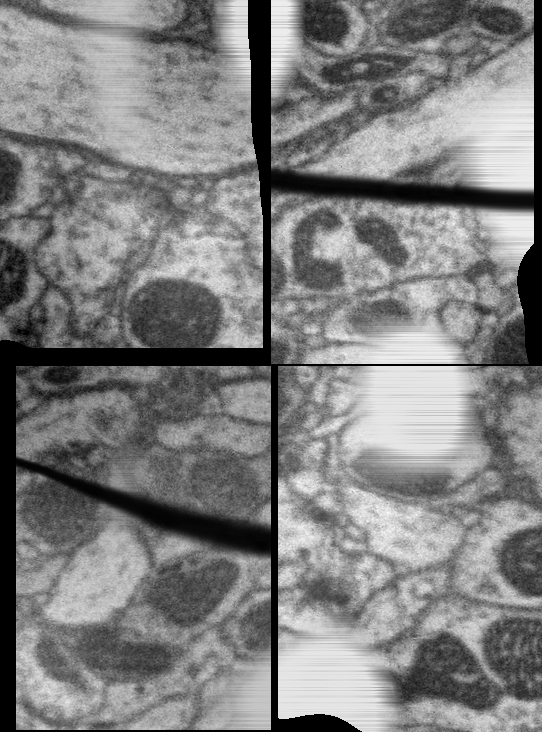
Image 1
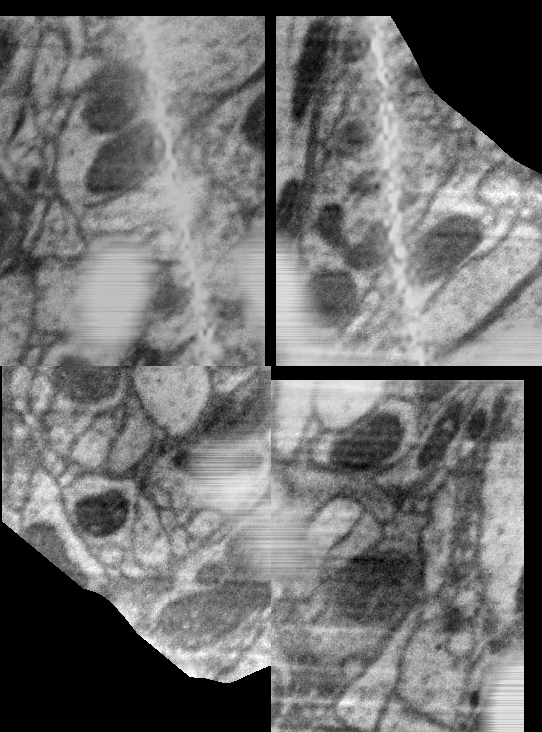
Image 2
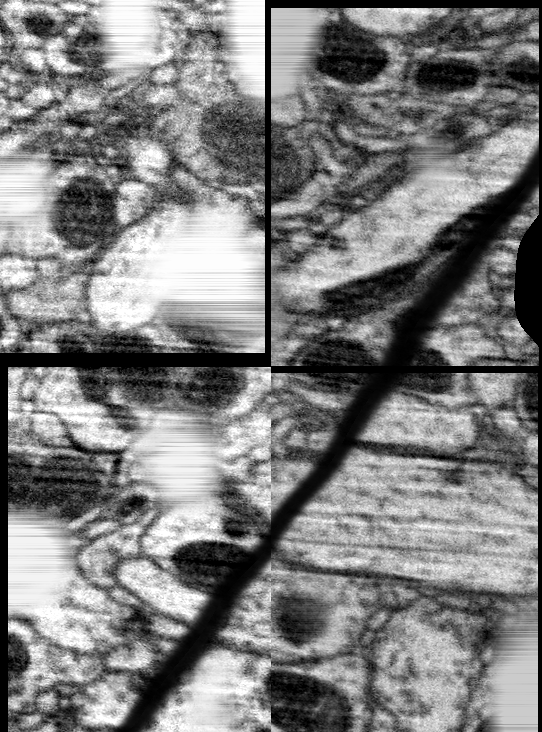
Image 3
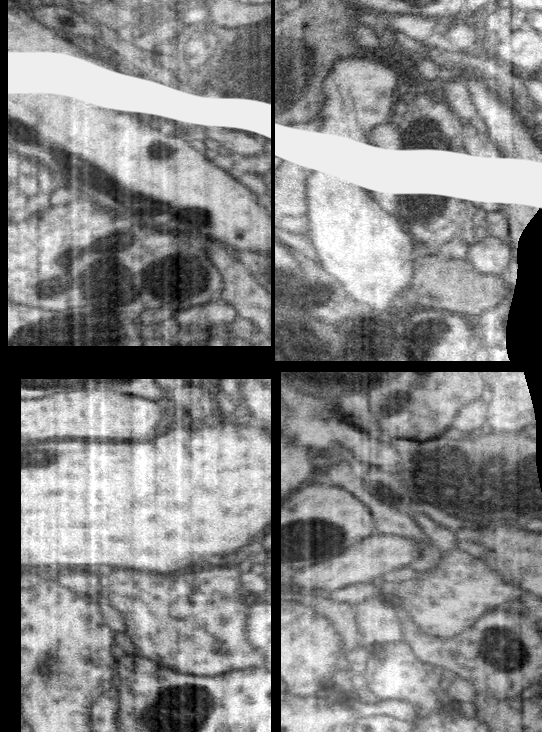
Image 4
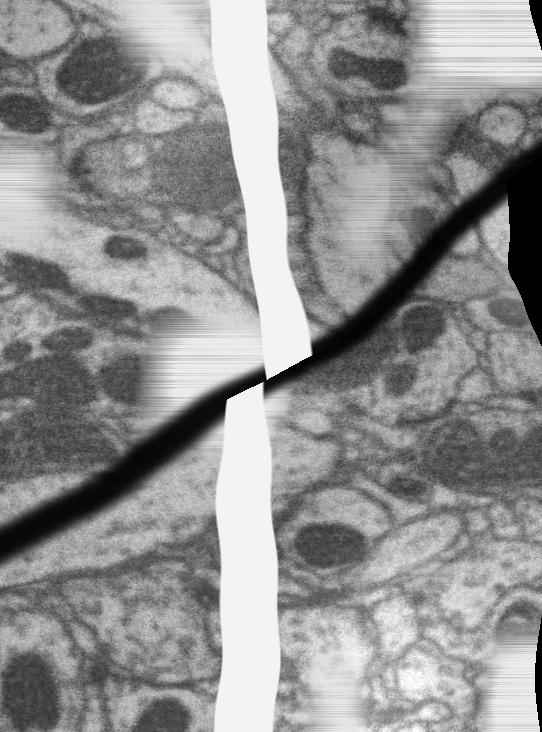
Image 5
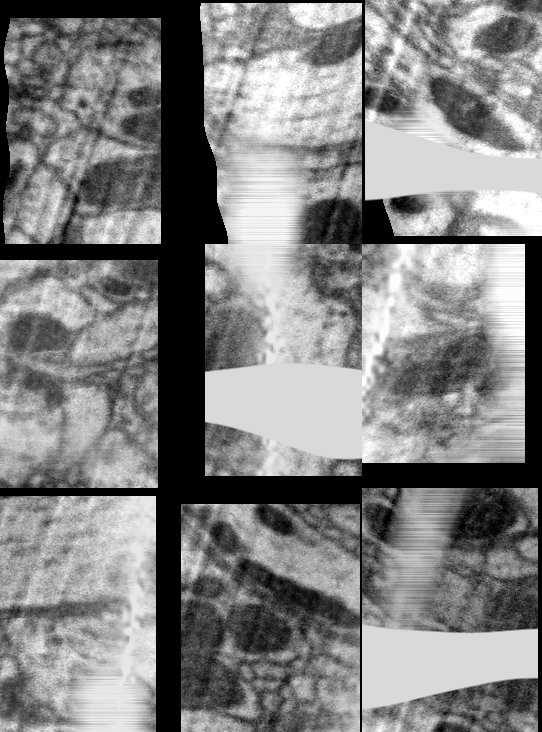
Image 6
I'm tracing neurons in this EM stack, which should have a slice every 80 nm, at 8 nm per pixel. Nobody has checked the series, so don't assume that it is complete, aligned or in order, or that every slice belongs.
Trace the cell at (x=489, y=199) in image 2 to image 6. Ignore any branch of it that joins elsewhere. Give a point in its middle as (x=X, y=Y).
(x=47, y=204)

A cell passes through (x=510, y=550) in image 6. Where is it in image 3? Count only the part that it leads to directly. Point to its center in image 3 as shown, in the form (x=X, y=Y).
(x=288, y=113)

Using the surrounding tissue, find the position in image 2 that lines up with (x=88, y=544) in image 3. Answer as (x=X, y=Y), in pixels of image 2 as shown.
(x=38, y=241)

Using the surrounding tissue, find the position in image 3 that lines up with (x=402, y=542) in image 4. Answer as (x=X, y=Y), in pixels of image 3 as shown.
(x=113, y=559)

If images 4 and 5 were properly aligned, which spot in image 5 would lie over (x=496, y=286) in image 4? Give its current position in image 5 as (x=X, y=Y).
(x=468, y=270)

